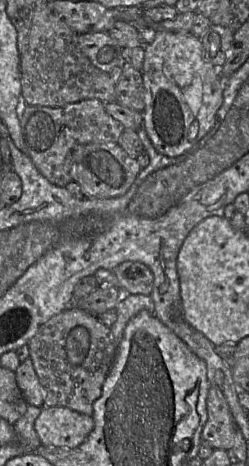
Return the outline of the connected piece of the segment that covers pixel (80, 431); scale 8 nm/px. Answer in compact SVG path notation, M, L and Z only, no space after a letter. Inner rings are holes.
M43 407L34 428L42 445L75 448L87 439L94 421L91 416L67 407Z

